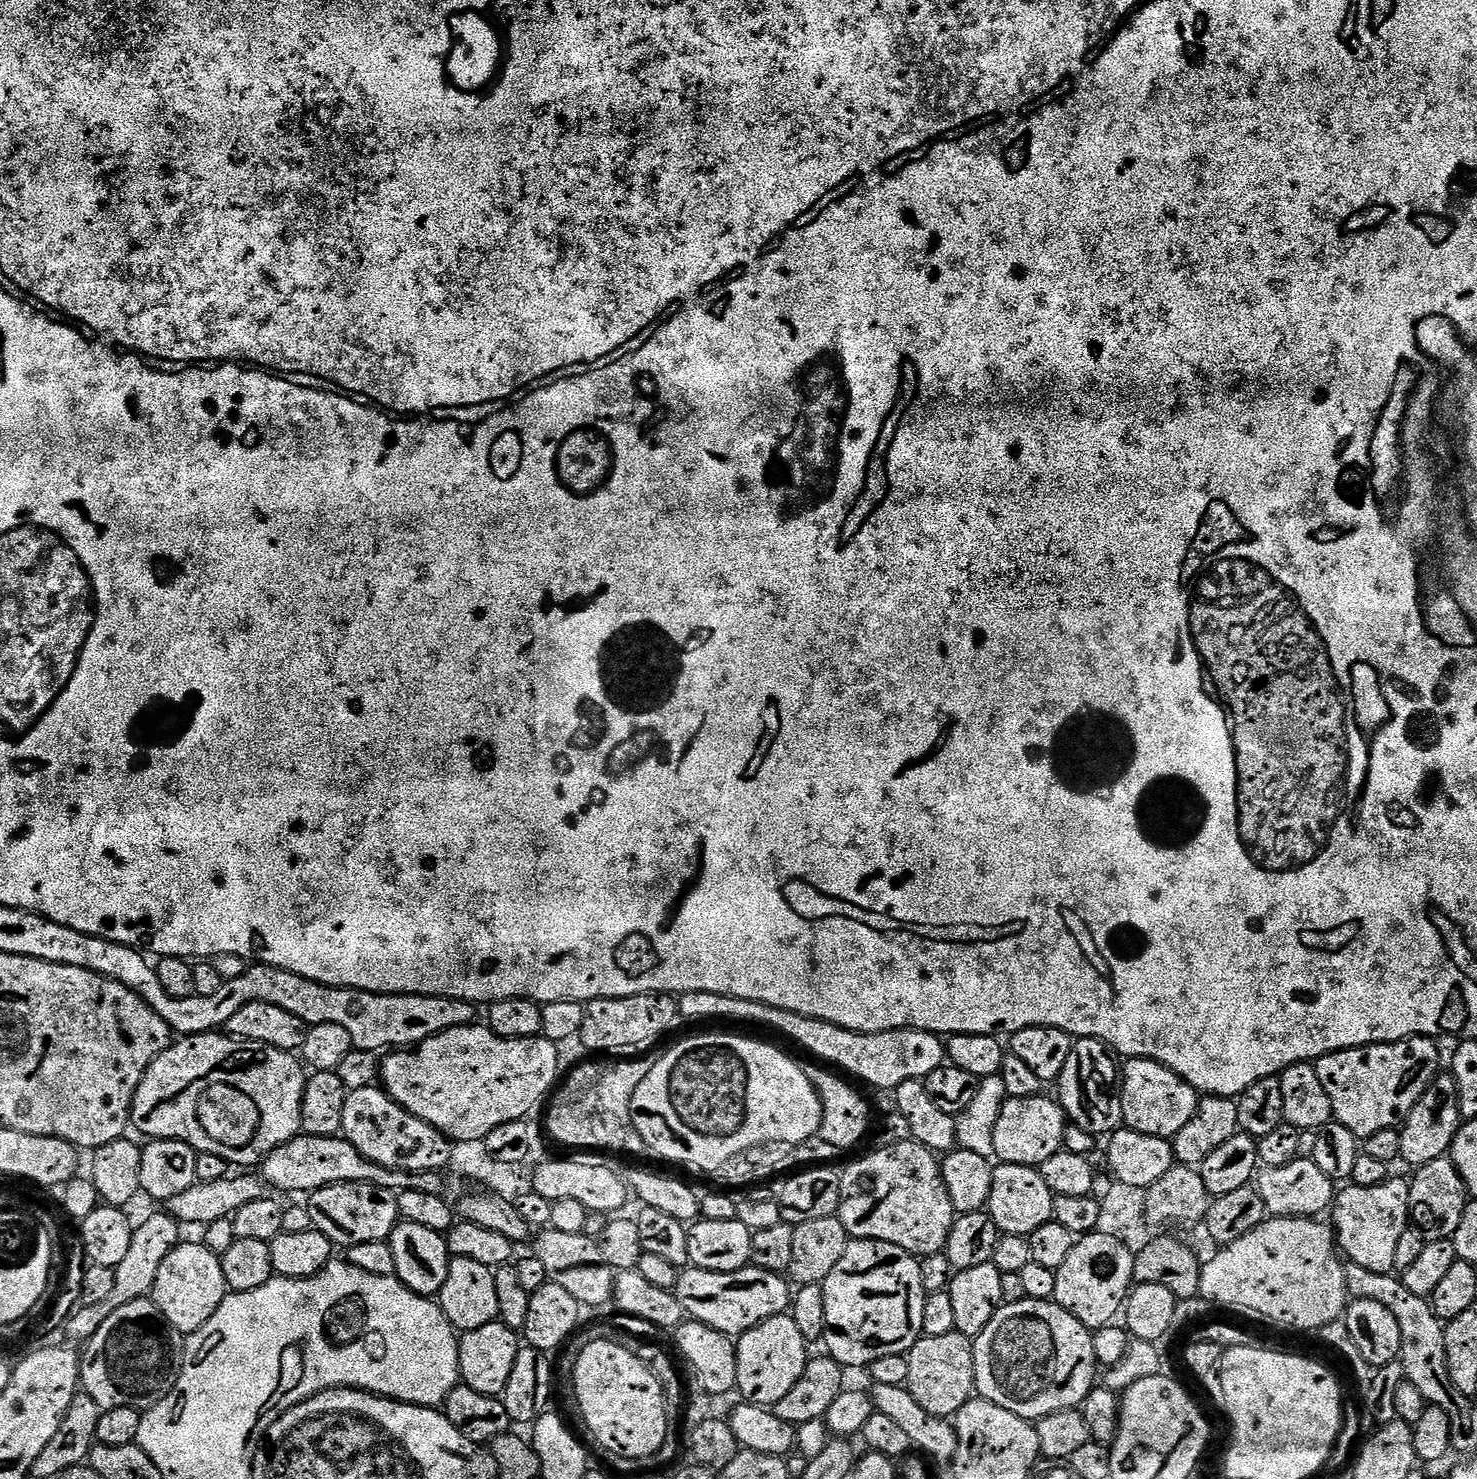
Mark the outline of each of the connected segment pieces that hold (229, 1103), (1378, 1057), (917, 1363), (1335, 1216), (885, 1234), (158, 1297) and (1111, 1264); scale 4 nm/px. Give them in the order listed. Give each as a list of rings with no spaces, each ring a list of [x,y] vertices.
[[[219,1031],[203,1032],[200,1036],[185,1036],[169,1044],[165,1052],[158,1054],[158,1058],[154,1058],[154,1062],[150,1062],[150,1066],[134,1094],[130,1124],[133,1129],[137,1128],[144,1138],[181,1140],[182,1143],[190,1145],[197,1154],[202,1152],[218,1154],[218,1158],[222,1158],[230,1166],[236,1166],[236,1164],[259,1165],[264,1157],[269,1156],[278,1146],[295,1140],[297,1136],[301,1135],[300,1119],[302,1118],[302,1094],[304,1093],[305,1079],[305,1065],[291,1052],[283,1052],[274,1046],[266,1046],[262,1042],[242,1040],[235,1036],[221,1034]]]
[[[1410,1036],[1407,1040],[1399,1040],[1393,1044],[1368,1044],[1364,1048],[1347,1048],[1341,1052],[1331,1052],[1315,1061],[1318,1078],[1326,1094],[1330,1094],[1330,1106],[1335,1123],[1346,1126],[1357,1138],[1367,1138],[1370,1134],[1378,1134],[1378,1130],[1399,1129],[1404,1119],[1418,1106],[1418,1098],[1426,1094],[1426,1090],[1441,1075],[1440,1048],[1430,1036]]]
[[[957,1331],[937,1336],[921,1335],[919,1342],[907,1352],[910,1378],[906,1387],[926,1414],[952,1418],[968,1400],[973,1399],[976,1392],[973,1343],[973,1337]]]
[[[1389,1178],[1378,1186],[1344,1186],[1339,1189],[1331,1209],[1331,1223],[1338,1241],[1338,1248],[1351,1263],[1366,1266],[1366,1270],[1391,1273],[1398,1241],[1410,1226],[1408,1215],[1409,1181]]]
[[[911,1138],[875,1150],[877,1152],[872,1152],[869,1156],[854,1161],[848,1169],[843,1169],[840,1178],[842,1198],[838,1215],[842,1226],[846,1226],[849,1237],[853,1240],[890,1242],[894,1246],[902,1246],[902,1250],[911,1252],[917,1258],[944,1251],[958,1213],[952,1205],[950,1194],[946,1192],[946,1182],[940,1173],[937,1153],[923,1148]]]
[[[181,1242],[177,1244],[174,1251],[166,1254],[162,1266],[158,1266],[158,1278],[154,1282],[150,1296],[158,1306],[160,1313],[170,1322],[170,1326],[174,1326],[182,1334],[191,1334],[198,1332],[203,1324],[210,1322],[210,1318],[215,1316],[218,1306],[222,1306],[228,1291],[229,1286],[222,1274],[220,1257],[215,1256],[211,1250],[204,1247],[203,1243],[187,1244],[187,1242]]]
[[[1098,1230],[1089,1232],[1077,1239],[1066,1262],[1055,1269],[1055,1303],[1074,1314],[1074,1318],[1078,1318],[1078,1322],[1085,1324],[1089,1330],[1111,1325],[1121,1315],[1128,1294],[1134,1287],[1134,1264],[1132,1249],[1118,1242],[1118,1238],[1110,1238],[1110,1234],[1102,1234]]]

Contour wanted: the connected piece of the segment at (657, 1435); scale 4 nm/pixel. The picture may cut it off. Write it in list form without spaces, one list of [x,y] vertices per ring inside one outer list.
[[[593,1339],[576,1360],[576,1400],[592,1436],[608,1452],[628,1460],[655,1457],[666,1442],[664,1388],[647,1364],[609,1340]]]

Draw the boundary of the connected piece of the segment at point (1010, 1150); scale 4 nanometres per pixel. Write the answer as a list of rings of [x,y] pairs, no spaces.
[[[1048,1094],[1032,1096],[1028,1100],[1009,1098],[1002,1106],[1002,1114],[998,1114],[998,1122],[994,1126],[995,1159],[1002,1164],[1030,1164],[1039,1166],[1064,1148],[1064,1135],[1070,1127],[1070,1121],[1060,1104],[1059,1099],[1048,1097]]]

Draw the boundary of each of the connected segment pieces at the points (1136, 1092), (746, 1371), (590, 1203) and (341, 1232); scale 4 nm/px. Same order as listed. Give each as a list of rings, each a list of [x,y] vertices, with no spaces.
[[[1128,1058],[1122,1064],[1122,1114],[1124,1115],[1123,1127],[1134,1130],[1138,1134],[1163,1136],[1171,1138],[1194,1118],[1194,1110],[1200,1104],[1200,1096],[1195,1088],[1191,1088],[1186,1081],[1174,1070],[1157,1060],[1142,1060]]]
[[[790,1314],[775,1316],[751,1328],[735,1341],[738,1358],[738,1378],[736,1392],[749,1404],[775,1406],[786,1398],[786,1393],[794,1387],[794,1382],[802,1378],[810,1359],[809,1345],[802,1338],[798,1325]]]
[[[576,1154],[573,1160],[548,1160],[540,1164],[531,1173],[532,1191],[542,1194],[547,1200],[574,1198],[582,1202],[588,1213],[602,1212],[616,1214],[627,1200],[630,1200],[630,1189],[624,1182],[623,1175],[615,1172],[608,1164],[595,1160],[592,1154]]]
[[[331,1184],[320,1188],[307,1197],[306,1207],[312,1227],[326,1234],[333,1245],[342,1246],[347,1250],[354,1246],[362,1246],[362,1242],[387,1241],[397,1224],[401,1223],[397,1193],[391,1188],[374,1186],[373,1184]]]

